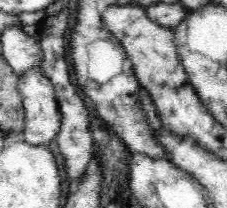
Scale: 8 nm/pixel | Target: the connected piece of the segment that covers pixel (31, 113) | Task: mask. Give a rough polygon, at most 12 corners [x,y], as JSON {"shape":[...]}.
{"shape":[[28,67],[17,88],[22,142],[53,143],[61,118],[51,81]]}

